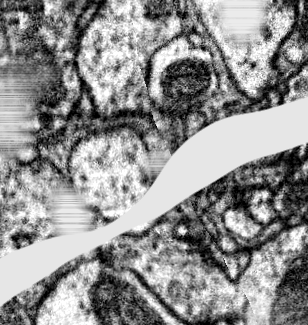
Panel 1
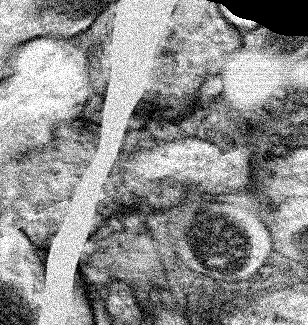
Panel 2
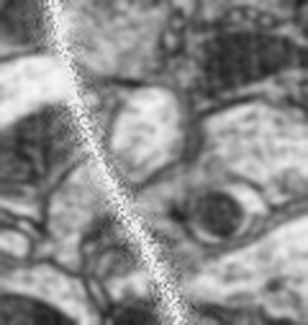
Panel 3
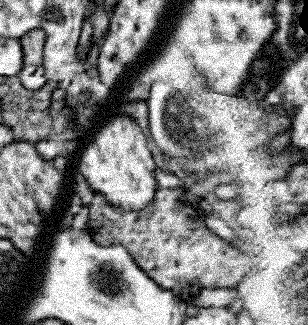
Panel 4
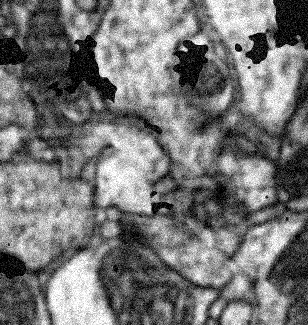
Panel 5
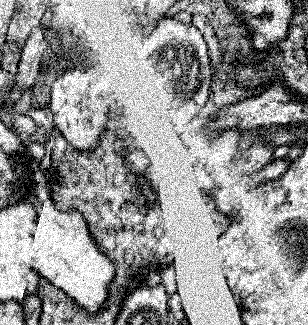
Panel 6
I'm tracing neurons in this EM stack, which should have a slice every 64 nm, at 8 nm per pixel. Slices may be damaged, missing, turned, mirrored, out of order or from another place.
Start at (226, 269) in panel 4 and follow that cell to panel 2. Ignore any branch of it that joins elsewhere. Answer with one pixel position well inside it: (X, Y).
(20, 206)

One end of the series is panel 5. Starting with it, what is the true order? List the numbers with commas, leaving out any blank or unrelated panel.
5, 3, 1, 4, 2, 6

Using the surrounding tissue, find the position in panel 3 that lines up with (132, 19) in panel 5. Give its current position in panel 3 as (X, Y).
(283, 141)

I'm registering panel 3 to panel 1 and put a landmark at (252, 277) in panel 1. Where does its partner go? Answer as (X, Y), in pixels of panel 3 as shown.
(52, 277)

